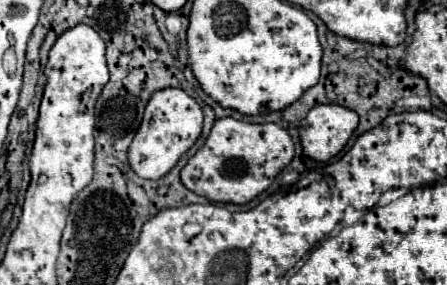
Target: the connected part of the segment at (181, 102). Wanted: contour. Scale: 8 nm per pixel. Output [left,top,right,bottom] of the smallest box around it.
[128,87,202,180]

